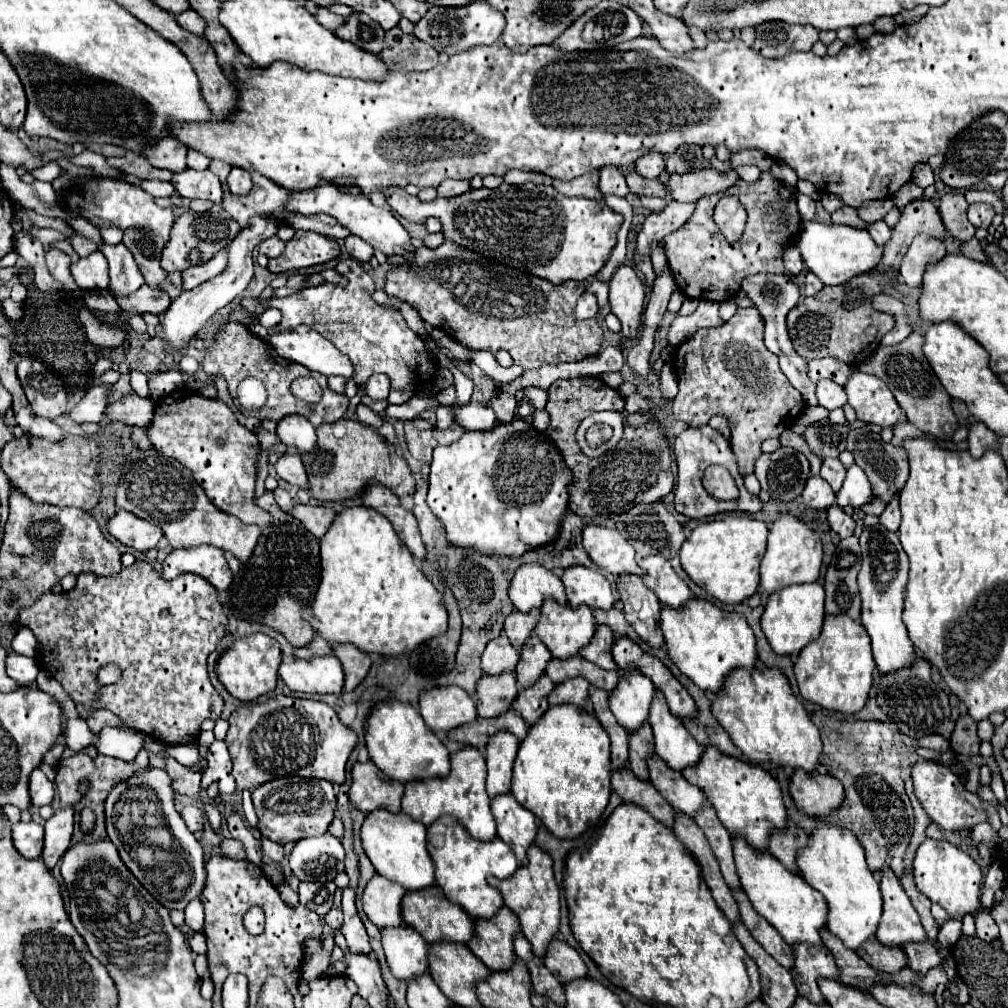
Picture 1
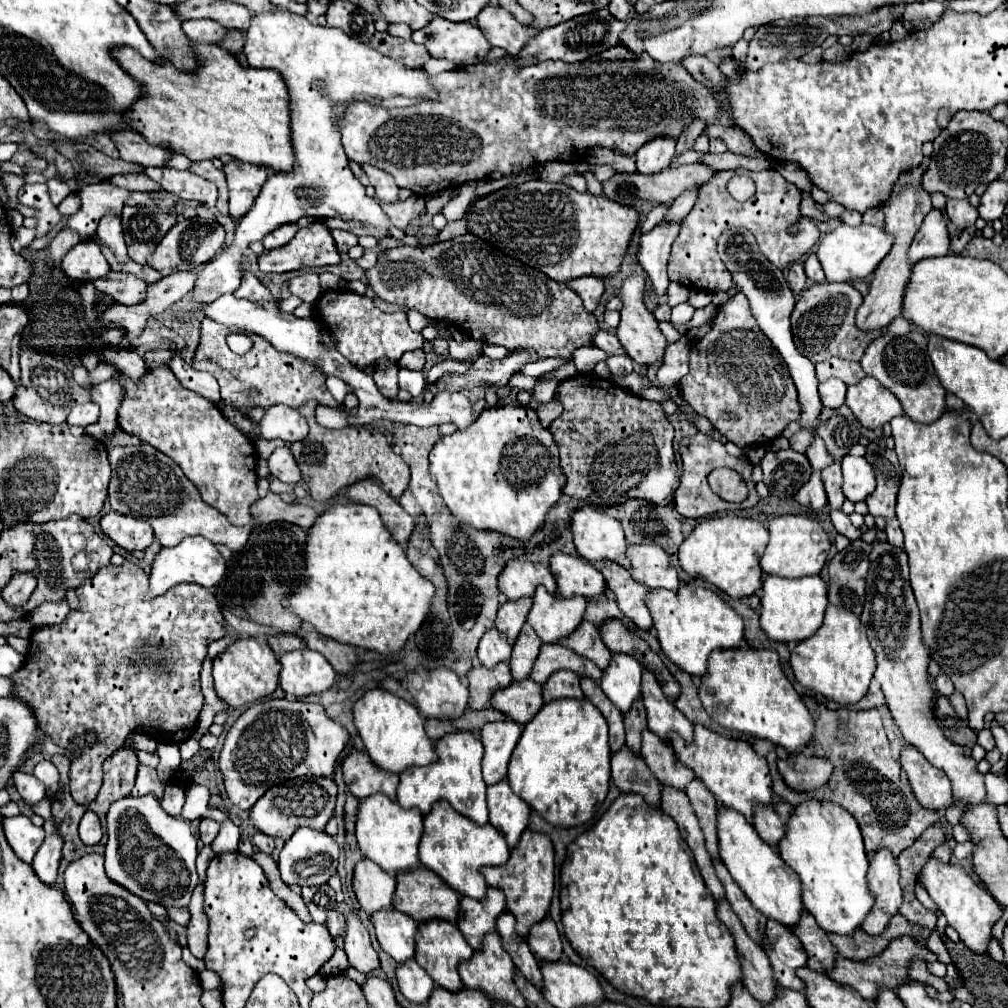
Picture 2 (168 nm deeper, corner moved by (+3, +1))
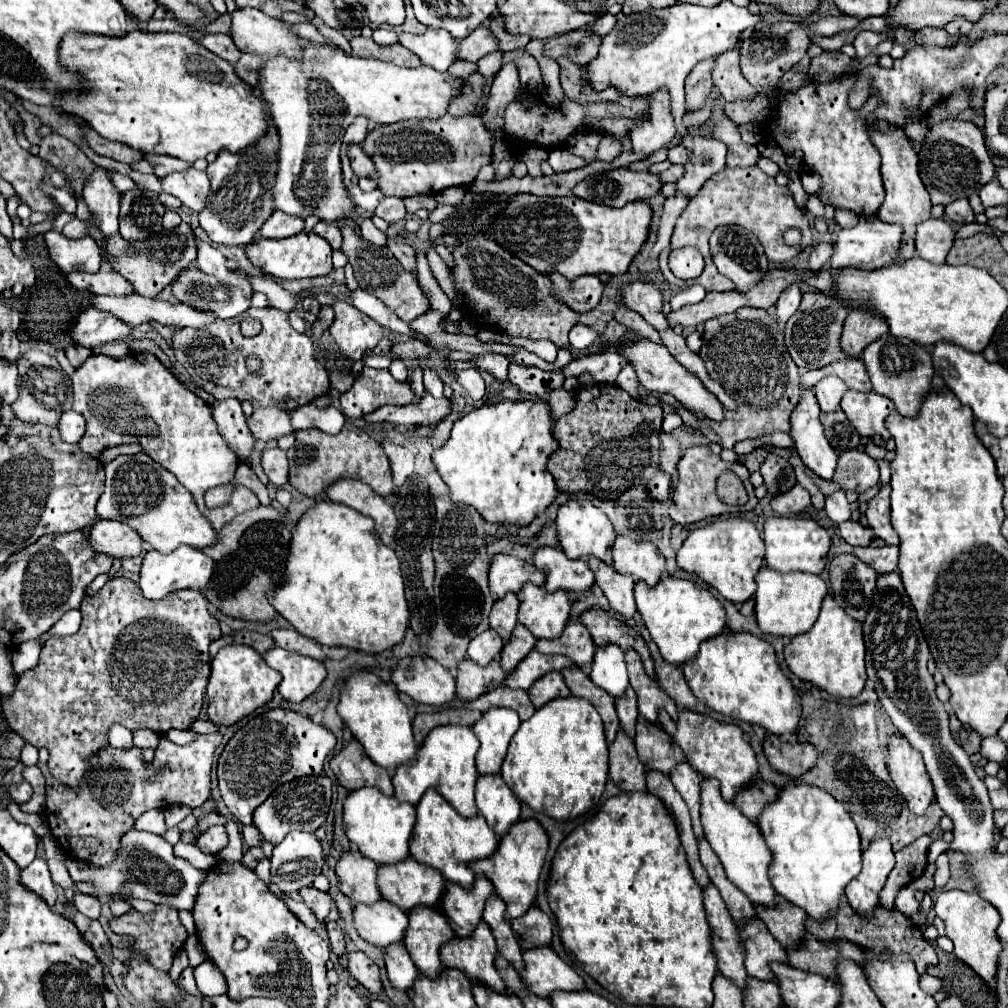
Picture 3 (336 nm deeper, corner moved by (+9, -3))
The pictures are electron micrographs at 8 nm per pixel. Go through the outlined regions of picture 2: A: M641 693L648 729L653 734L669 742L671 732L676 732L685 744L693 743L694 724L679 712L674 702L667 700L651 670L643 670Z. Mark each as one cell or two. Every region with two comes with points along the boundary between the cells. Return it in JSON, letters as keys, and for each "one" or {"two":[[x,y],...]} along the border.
{"A":"one"}

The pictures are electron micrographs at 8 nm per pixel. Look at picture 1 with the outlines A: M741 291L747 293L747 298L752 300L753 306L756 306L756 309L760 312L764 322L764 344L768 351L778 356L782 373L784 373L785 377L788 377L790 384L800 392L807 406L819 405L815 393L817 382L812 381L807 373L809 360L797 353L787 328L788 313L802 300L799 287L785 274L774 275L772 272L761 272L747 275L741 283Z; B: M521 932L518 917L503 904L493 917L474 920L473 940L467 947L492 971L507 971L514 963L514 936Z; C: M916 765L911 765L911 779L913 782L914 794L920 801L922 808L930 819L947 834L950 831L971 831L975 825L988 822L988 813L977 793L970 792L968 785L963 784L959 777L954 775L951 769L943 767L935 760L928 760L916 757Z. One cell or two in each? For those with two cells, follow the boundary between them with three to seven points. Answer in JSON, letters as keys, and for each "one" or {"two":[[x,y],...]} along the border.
{"A":"one","B":"one","C":"one"}

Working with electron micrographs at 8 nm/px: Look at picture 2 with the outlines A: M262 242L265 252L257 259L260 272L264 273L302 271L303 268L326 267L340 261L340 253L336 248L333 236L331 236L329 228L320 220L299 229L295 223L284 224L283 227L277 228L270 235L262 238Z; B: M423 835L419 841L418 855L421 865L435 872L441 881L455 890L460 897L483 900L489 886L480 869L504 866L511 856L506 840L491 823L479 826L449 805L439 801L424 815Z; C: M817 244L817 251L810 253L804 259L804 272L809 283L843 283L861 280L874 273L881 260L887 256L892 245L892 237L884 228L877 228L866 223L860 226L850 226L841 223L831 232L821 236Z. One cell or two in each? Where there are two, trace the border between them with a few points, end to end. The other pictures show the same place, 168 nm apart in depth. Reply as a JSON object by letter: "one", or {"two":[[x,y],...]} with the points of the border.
{"A":{"two":[[298,229],[291,239],[281,247],[265,251]]},"B":"one","C":{"two":[[814,253],[819,267],[826,280]]}}

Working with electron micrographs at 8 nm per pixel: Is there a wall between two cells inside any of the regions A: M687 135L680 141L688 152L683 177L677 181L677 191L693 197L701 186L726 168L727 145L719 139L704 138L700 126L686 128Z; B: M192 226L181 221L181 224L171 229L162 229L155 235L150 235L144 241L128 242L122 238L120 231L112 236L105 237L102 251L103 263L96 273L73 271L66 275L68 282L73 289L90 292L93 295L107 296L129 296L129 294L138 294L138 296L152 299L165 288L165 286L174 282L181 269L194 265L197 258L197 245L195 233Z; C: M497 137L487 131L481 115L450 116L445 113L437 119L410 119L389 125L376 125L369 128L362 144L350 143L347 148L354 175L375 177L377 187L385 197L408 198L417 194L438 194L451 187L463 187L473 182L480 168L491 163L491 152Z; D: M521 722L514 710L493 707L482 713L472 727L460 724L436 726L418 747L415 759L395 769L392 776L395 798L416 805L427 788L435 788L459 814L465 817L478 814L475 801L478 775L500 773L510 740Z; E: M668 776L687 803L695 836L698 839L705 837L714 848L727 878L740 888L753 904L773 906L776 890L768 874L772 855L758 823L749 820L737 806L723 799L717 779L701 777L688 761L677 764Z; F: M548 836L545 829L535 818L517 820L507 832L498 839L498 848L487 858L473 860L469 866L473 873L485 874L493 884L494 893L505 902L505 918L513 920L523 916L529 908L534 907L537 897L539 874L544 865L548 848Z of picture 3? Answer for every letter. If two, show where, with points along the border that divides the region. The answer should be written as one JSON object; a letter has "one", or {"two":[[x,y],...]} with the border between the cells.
{"A":"one","B":{"two":[[103,262],[119,273],[130,284],[134,292]]},"C":{"two":[[360,144],[360,147],[373,162],[376,176]]},"D":{"two":[[472,727],[472,732],[479,743],[475,754],[475,768],[478,774]]},"E":{"two":[[702,777],[699,791],[699,819],[704,836]]},"F":"one"}

